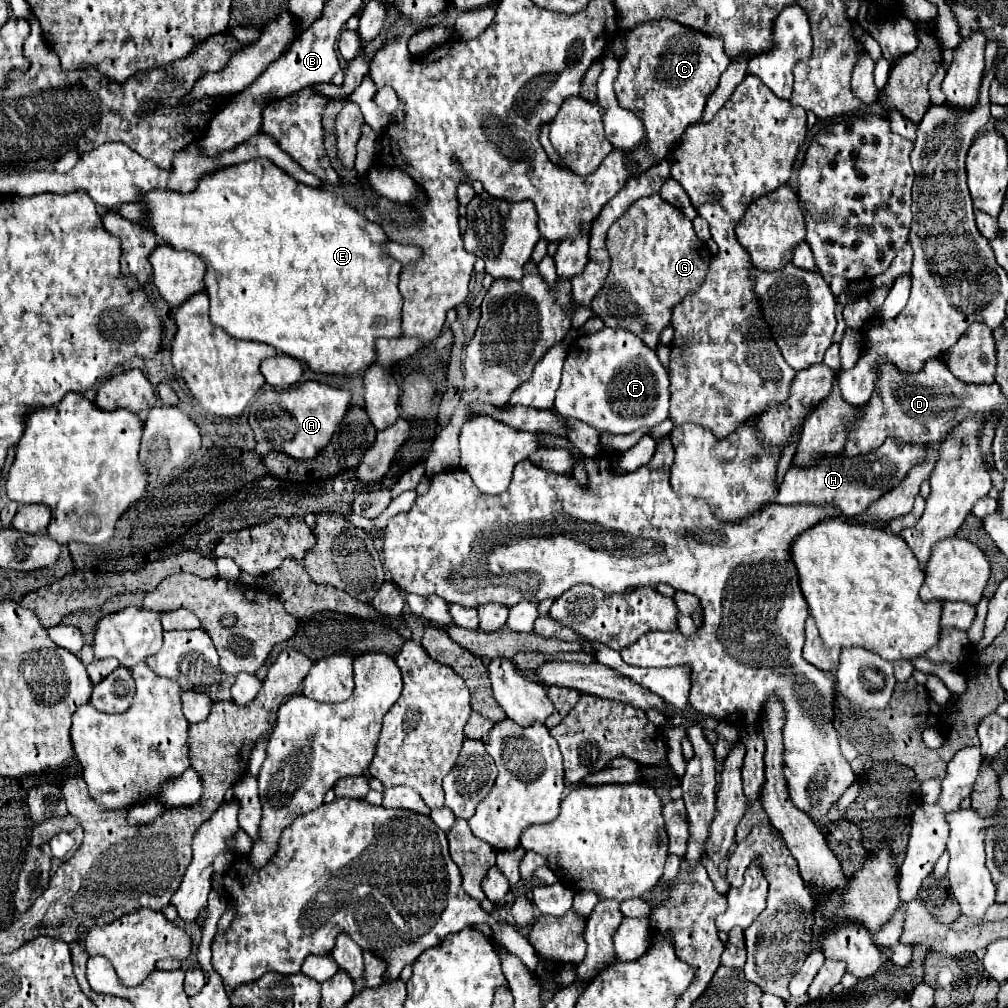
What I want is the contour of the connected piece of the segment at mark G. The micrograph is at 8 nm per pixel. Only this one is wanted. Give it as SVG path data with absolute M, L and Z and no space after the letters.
M658 194L646 196L636 200L608 230L606 248L612 258L610 274L602 286L602 290L592 300L592 310L596 316L602 318L602 322L610 328L626 328L632 334L636 334L646 346L652 346L656 350L658 336L664 326L670 324L672 310L688 290L696 290L700 282L704 282L708 272L708 262L712 258L706 242L700 242L696 236L692 222L680 214L674 206L668 206Z

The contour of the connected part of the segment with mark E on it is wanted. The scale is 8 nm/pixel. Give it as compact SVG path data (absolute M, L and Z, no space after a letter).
M252 160L240 166L230 166L206 176L192 194L176 194L168 190L152 190L142 204L146 210L146 222L150 224L152 232L162 240L170 242L170 246L178 250L190 250L196 256L204 258L208 266L206 274L206 294L210 298L210 318L216 326L224 328L228 334L240 340L254 340L274 346L278 352L284 352L292 358L298 358L308 364L310 370L320 374L356 374L366 370L376 362L376 340L378 338L400 338L402 336L402 294L398 290L398 278L402 272L402 264L394 260L390 254L384 252L384 242L388 242L384 230L374 222L368 222L366 216L358 214L340 194L326 192L322 188L304 186L294 178L288 178L284 170L272 166L272 162Z

